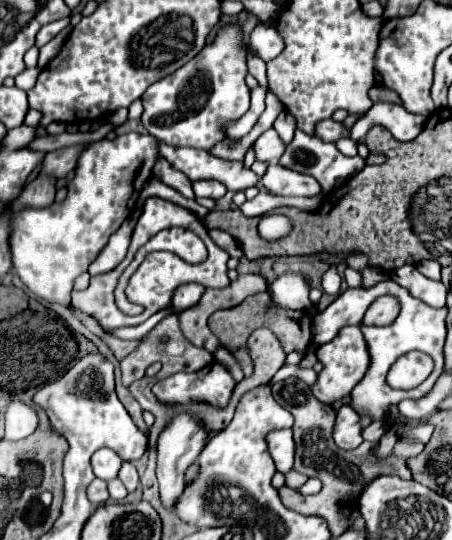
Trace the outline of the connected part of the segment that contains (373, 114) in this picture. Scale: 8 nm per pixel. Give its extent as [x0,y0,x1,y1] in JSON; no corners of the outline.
[350,104,424,142]

